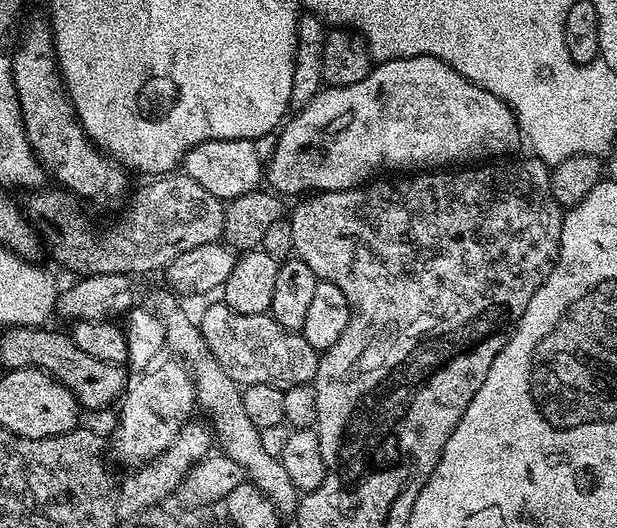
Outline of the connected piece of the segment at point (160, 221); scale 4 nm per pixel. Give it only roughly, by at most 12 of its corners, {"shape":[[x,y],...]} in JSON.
{"shape":[[183,172],[153,177],[108,230],[75,194],[26,214],[72,276],[152,274],[220,242],[225,203]]}

